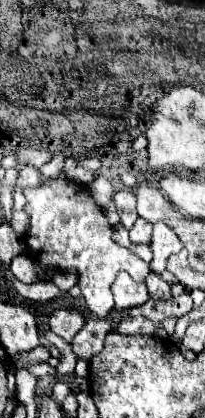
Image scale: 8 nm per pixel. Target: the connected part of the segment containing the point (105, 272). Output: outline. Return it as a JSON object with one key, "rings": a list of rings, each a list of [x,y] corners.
{"rings":[[[54,152],[52,160],[38,168],[42,176],[40,186],[24,190],[24,196],[28,200],[24,210],[30,216],[26,246],[32,258],[44,268],[76,270],[78,286],[82,290],[88,310],[100,318],[106,318],[114,308],[112,282],[116,280],[116,274],[124,270],[136,282],[144,282],[150,274],[150,268],[132,250],[122,248],[112,240],[112,226],[108,224],[102,208],[96,204],[90,190],[74,184],[68,178],[60,178],[64,170],[64,160],[64,152]]]}

